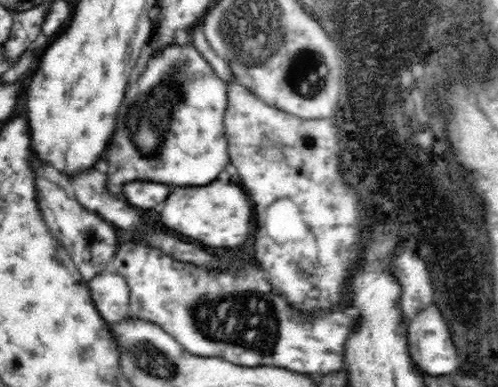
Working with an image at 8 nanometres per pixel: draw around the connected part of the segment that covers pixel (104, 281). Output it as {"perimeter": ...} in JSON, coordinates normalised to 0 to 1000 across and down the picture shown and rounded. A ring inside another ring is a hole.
{"perimeter":[[[207,698],[175,726],[187,783],[217,837],[263,814],[261,747],[245,711]]]}

